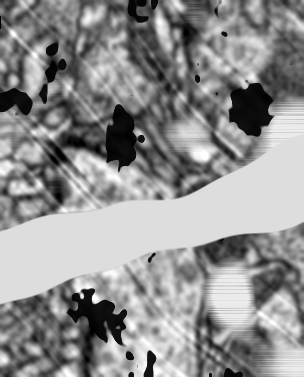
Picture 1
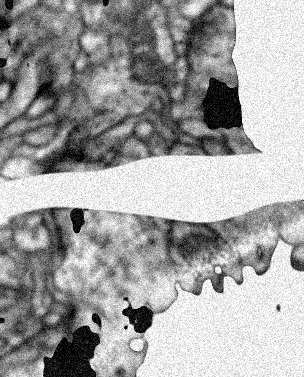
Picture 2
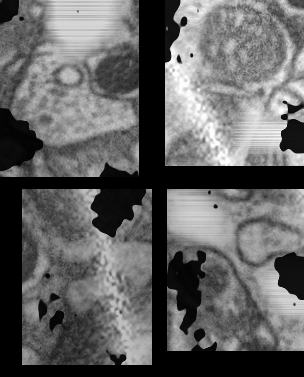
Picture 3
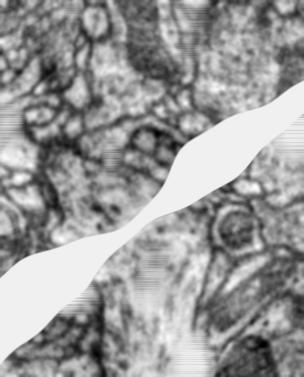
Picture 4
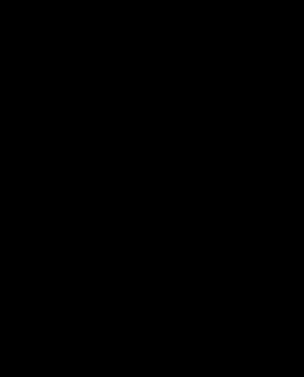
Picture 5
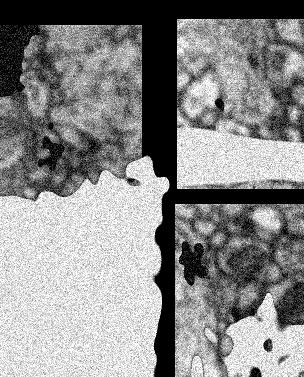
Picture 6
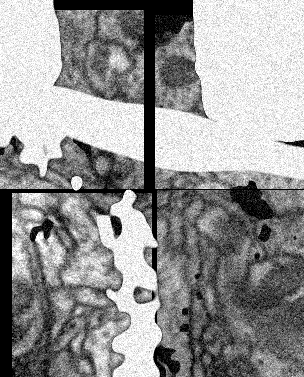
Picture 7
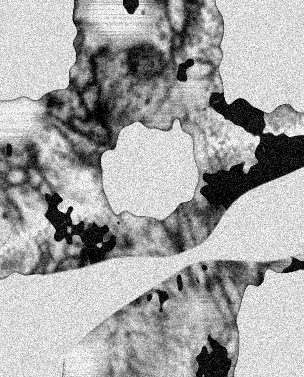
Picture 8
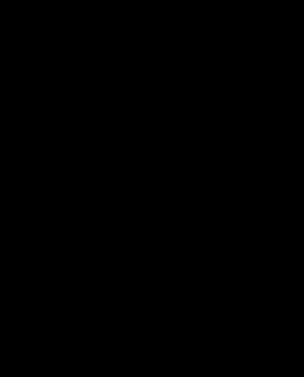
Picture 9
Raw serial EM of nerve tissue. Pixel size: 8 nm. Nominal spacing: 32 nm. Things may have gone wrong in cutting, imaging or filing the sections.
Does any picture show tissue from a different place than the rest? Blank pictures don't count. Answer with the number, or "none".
3

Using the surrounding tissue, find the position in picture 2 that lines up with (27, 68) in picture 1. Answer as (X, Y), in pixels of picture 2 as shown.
(22, 74)

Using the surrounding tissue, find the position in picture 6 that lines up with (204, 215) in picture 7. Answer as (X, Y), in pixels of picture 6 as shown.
(225, 249)

